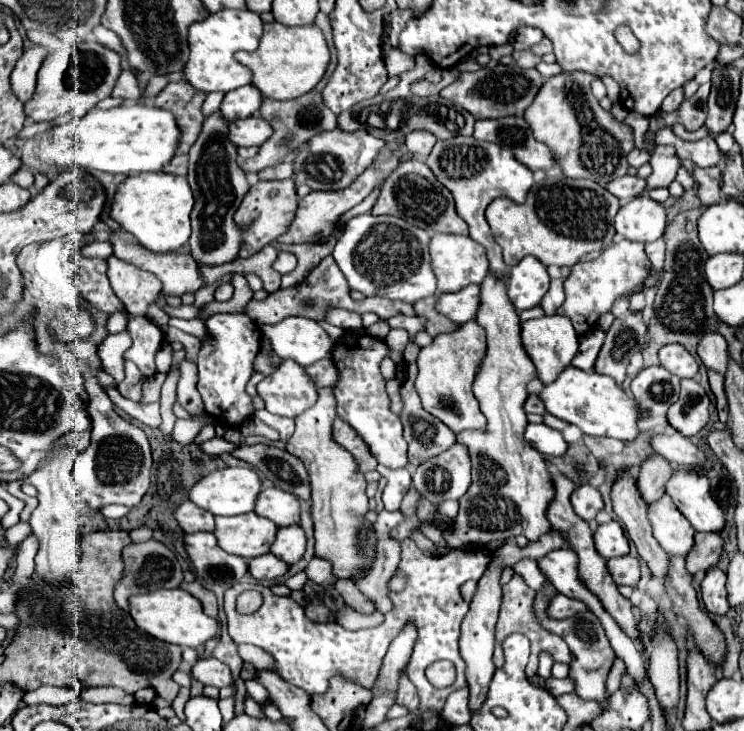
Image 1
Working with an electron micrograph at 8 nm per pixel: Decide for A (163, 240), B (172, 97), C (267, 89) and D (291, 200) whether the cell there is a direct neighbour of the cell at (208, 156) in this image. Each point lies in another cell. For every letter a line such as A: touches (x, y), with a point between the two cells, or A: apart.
A: touches (191, 209)
B: touches (197, 136)
C: apart
D: touches (238, 225)

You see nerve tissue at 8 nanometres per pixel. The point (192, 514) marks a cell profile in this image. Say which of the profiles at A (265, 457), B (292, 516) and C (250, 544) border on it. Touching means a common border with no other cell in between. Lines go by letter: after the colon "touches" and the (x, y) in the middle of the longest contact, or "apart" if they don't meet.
A: apart
B: apart
C: touches (214, 523)

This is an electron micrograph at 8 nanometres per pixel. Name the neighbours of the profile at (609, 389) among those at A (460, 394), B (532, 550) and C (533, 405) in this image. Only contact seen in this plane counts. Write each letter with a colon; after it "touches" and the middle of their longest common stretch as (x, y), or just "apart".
A: apart
B: apart
C: touches (542, 402)

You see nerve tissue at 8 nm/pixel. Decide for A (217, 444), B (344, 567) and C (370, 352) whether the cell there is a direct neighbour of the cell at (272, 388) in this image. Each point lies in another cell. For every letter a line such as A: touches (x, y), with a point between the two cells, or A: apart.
A: apart
B: touches (310, 406)
C: apart

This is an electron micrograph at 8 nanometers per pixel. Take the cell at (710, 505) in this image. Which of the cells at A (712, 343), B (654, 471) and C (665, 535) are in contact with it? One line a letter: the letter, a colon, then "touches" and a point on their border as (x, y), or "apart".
A: apart
B: touches (668, 480)
C: touches (680, 511)

